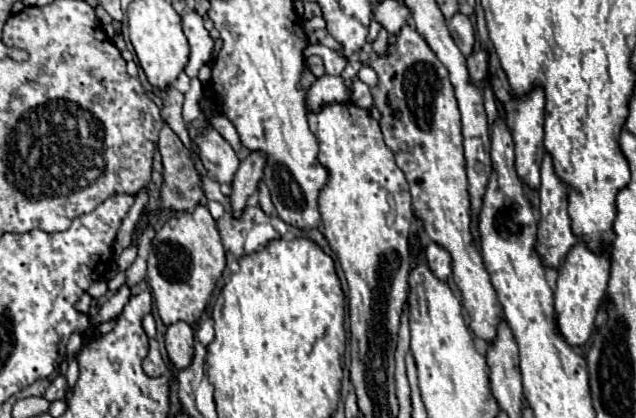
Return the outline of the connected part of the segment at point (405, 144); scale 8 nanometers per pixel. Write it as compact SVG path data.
M410 25L400 31L398 49L394 55L386 53L376 57L372 45L366 43L358 53L358 59L364 65L372 65L378 73L378 85L372 89L372 95L374 105L382 113L380 129L386 145L394 153L396 165L404 171L410 185L414 215L422 221L424 235L450 253L452 277L460 289L460 301L468 313L470 331L476 339L490 345L496 337L504 311L472 237L472 211L462 149L460 111L448 71L436 59L428 43Z

